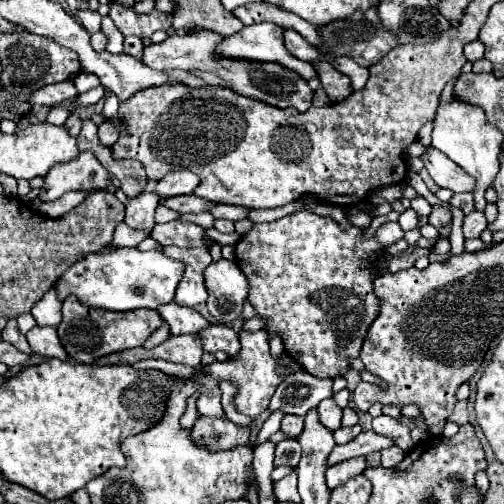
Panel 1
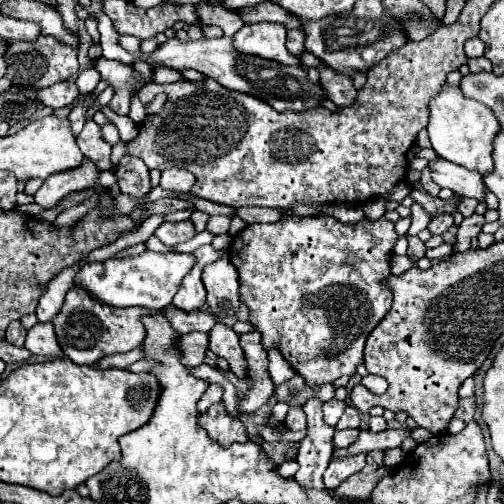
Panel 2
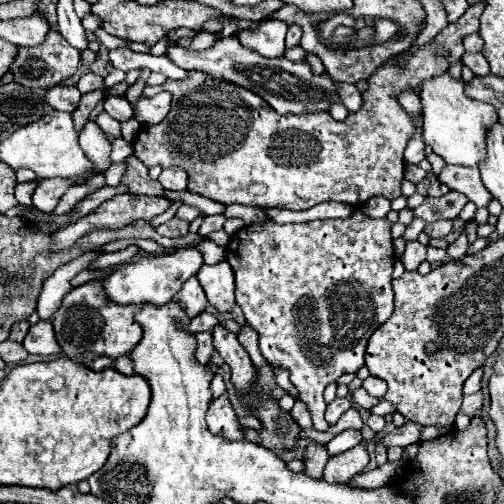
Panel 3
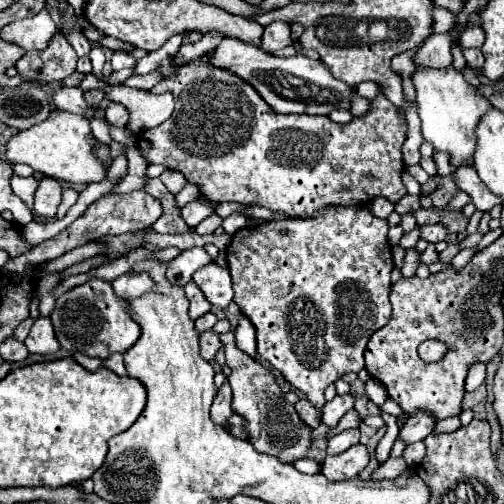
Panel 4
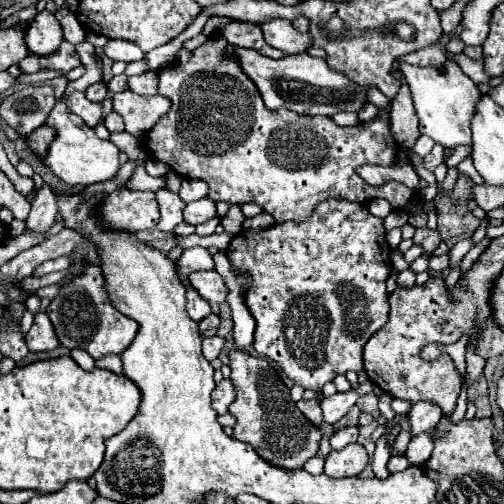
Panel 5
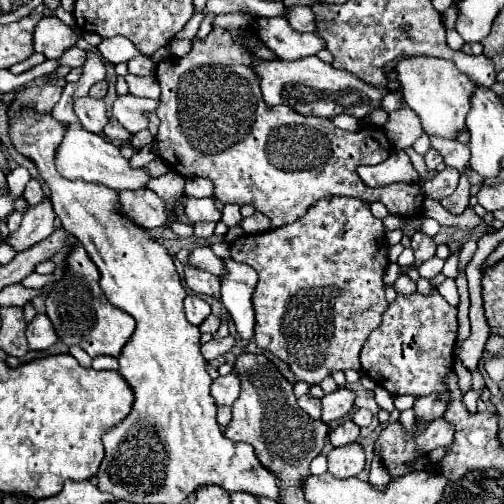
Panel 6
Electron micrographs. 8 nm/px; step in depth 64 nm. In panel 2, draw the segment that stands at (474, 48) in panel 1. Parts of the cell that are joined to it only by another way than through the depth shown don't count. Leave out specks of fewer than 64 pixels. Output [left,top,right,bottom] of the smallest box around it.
[464,38,484,58]

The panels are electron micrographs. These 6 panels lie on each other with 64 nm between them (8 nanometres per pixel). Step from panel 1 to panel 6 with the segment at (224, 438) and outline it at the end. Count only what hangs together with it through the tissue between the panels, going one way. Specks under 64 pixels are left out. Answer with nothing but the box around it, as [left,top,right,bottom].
[212,374,240,406]

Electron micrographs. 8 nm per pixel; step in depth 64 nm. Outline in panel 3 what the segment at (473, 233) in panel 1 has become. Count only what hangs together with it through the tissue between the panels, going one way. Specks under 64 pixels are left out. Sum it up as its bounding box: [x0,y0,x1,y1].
[448,228,468,258]

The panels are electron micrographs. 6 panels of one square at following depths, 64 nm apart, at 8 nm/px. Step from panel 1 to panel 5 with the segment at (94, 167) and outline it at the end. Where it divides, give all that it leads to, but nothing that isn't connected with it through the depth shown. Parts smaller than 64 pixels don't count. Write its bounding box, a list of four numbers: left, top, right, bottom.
[26,184,58,232]

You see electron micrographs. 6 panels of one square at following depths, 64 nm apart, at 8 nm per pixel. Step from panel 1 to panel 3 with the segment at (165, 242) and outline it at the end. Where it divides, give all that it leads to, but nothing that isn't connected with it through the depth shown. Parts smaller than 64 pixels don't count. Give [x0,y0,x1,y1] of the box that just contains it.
[155,217,190,238]

